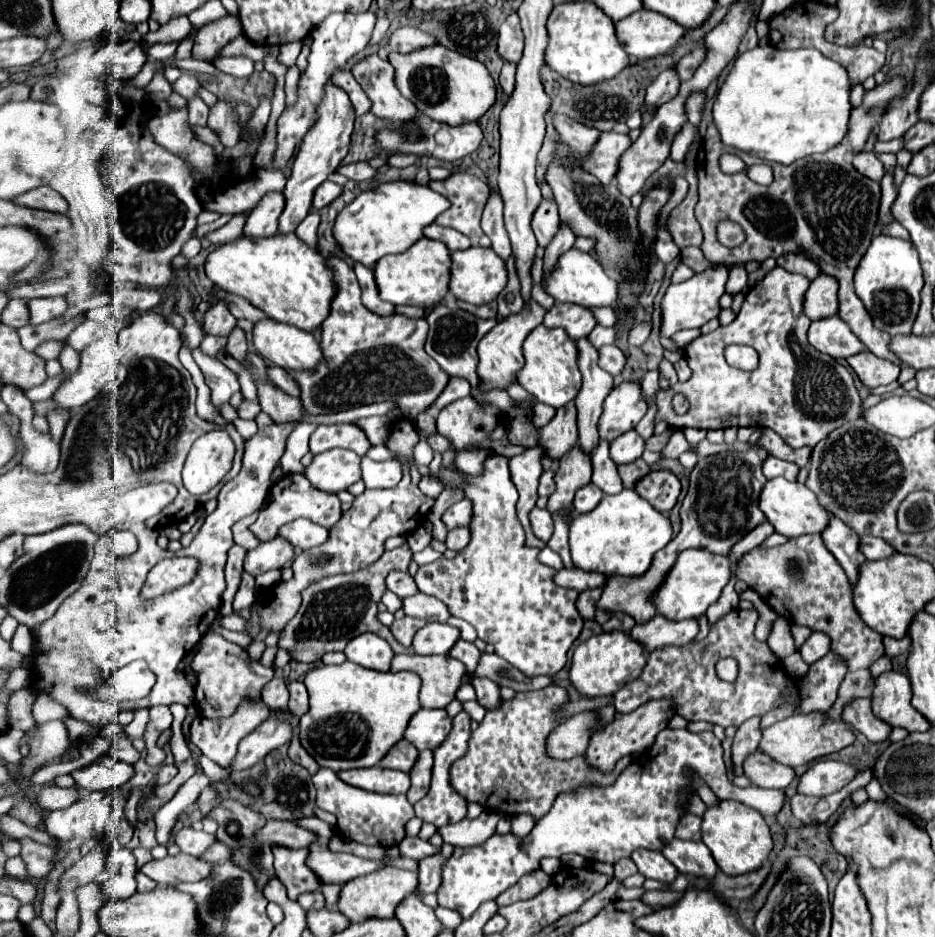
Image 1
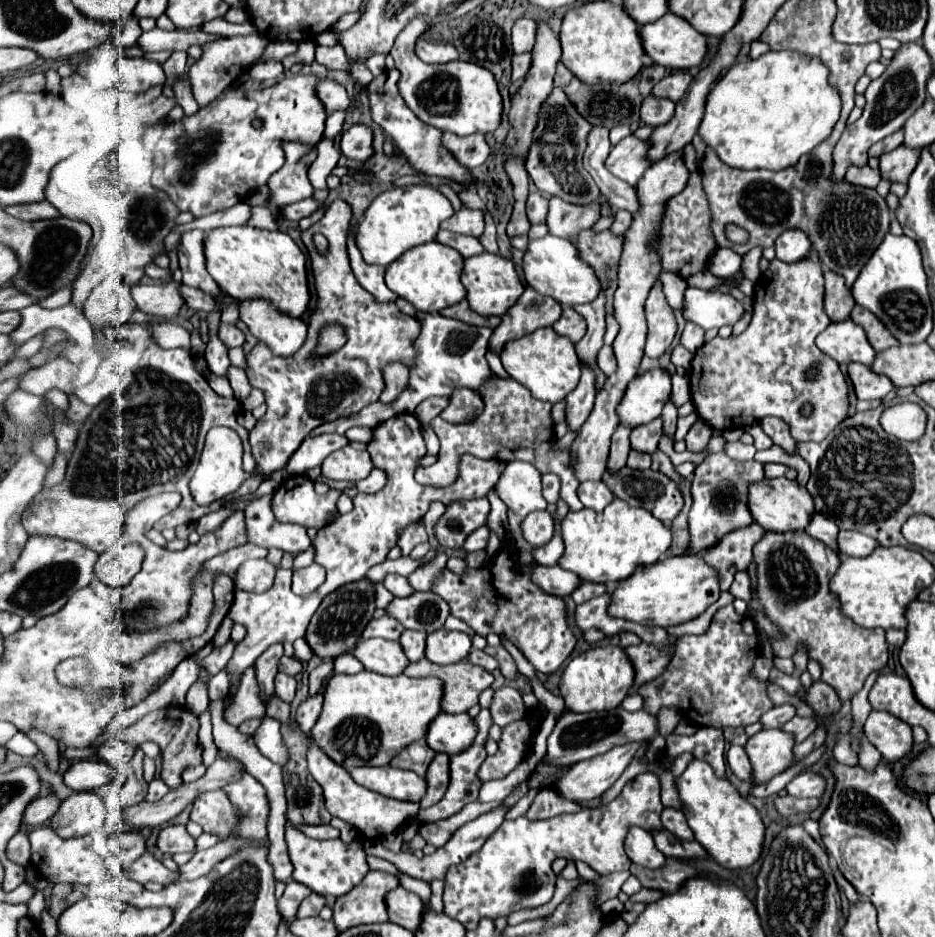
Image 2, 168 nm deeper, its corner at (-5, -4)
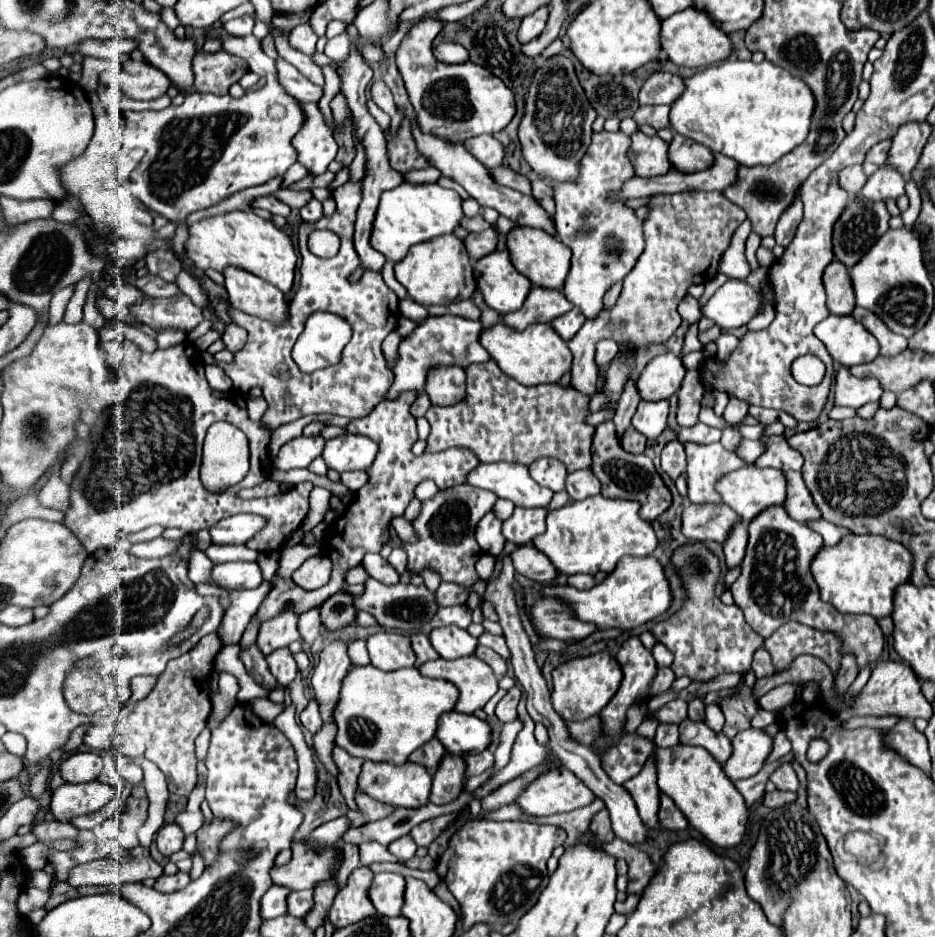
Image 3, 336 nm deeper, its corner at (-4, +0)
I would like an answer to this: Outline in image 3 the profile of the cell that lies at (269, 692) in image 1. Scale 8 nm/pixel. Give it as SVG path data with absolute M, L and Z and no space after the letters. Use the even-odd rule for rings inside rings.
M282 647L282 649L276 649L272 651L270 655L266 655L268 659L268 665L270 665L270 671L272 675L276 677L278 683L282 685L288 685L294 677L296 677L296 661L294 661L294 655L288 647Z

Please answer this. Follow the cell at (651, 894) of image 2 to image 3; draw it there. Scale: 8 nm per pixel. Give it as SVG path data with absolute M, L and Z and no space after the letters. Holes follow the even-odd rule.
M628 895L628 899L624 903L616 903L616 911L622 915L630 915L636 909L638 899L640 899L640 895Z

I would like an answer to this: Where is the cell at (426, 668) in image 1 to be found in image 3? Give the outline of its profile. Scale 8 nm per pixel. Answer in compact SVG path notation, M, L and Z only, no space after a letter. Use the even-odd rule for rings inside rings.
M468 655L456 661L428 661L422 667L418 667L418 671L426 677L444 679L458 687L460 697L454 707L458 713L474 713L476 709L482 709L486 701L498 691L496 675L476 655Z

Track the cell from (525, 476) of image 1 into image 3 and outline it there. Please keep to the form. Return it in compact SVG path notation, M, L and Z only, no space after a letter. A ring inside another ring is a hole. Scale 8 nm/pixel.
M480 463L466 477L466 483L496 493L518 507L548 507L552 491L544 489L530 477L528 467L518 463Z

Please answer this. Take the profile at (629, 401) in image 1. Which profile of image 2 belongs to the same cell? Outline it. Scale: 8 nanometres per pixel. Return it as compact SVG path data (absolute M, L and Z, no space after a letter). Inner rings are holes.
M653 369L637 375L625 389L617 405L619 425L635 429L661 415L665 401L671 395L671 377L665 369Z

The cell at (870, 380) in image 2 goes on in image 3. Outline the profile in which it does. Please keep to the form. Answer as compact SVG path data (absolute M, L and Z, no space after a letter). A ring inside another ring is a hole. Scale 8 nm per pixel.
M842 367L836 373L836 389L834 389L834 405L836 407L862 407L870 401L878 401L882 395L880 383L876 379L858 379L850 373L848 367Z

